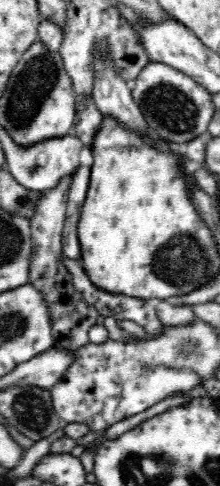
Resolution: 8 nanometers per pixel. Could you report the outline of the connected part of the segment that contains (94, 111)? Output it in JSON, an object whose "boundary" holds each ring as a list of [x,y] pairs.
{"boundary":[[[77,97],[75,119],[72,134],[92,149],[95,134],[99,131],[98,125],[102,123],[102,112],[92,97]]]}

